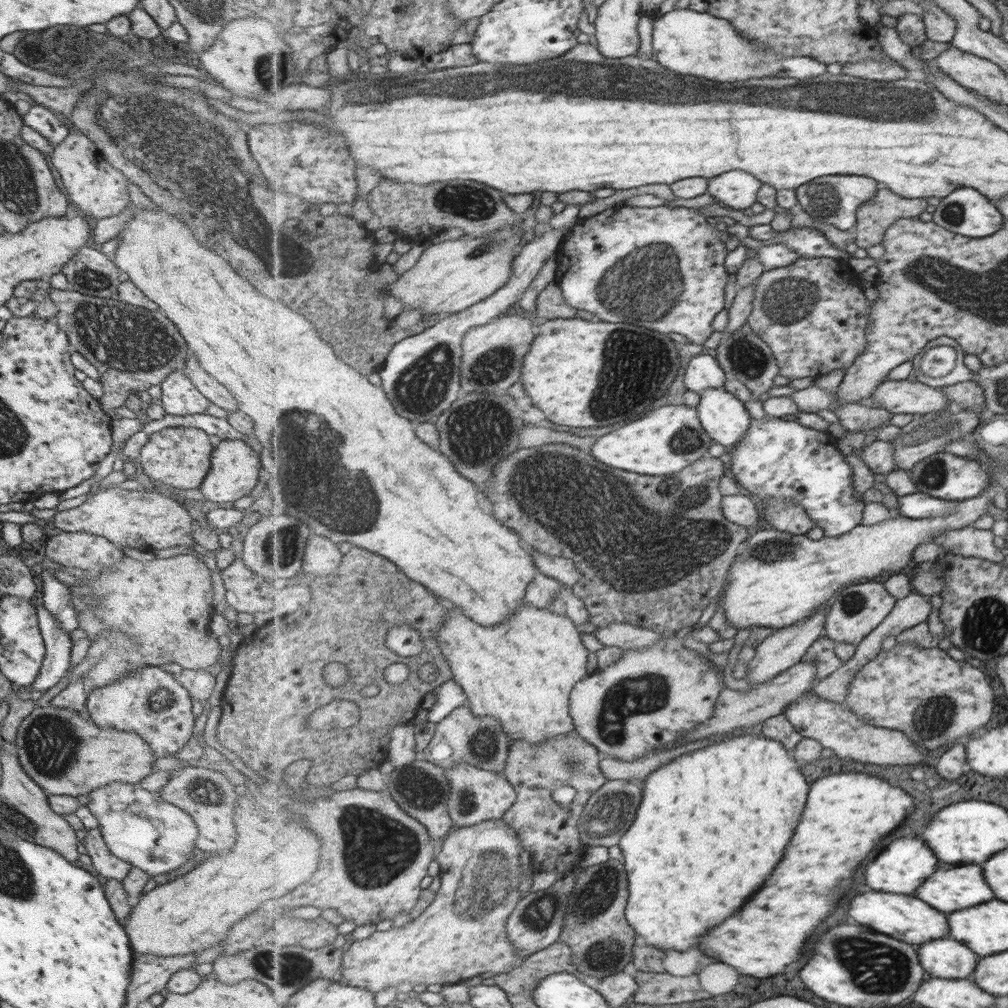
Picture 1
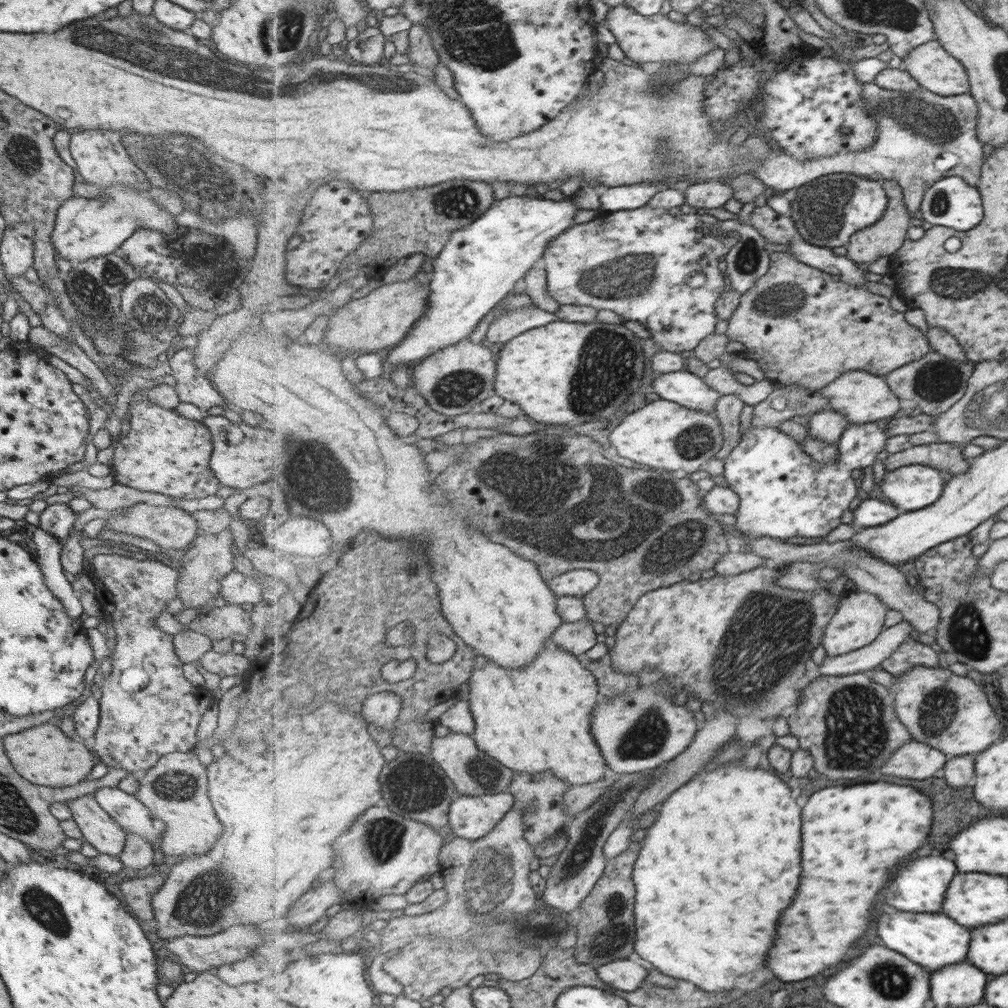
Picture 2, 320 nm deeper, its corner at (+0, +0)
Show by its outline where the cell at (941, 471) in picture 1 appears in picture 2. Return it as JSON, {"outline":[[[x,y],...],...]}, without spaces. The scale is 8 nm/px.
{"outline":[[[911,464],[886,471],[876,495],[892,502],[897,508],[918,511],[929,507],[940,497],[945,484],[943,474],[926,464]]]}

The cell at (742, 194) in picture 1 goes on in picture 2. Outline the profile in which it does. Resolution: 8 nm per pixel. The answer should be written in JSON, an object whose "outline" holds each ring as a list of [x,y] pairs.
{"outline":[[[703,181],[683,188],[687,205],[696,209],[721,208],[735,196],[732,186],[719,181]]]}

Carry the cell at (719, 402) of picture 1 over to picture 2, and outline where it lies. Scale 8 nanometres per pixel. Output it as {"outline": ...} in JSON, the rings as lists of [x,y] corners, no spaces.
{"outline":[[[687,370],[656,374],[651,388],[661,399],[700,411],[716,410],[717,401],[723,396]]]}

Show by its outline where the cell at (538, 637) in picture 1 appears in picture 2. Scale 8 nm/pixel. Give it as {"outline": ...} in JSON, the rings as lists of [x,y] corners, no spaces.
{"outline":[[[553,639],[546,643],[544,650],[540,652],[540,655],[535,659],[535,662],[532,662],[530,666],[525,666],[523,668],[514,668],[513,670],[510,668],[503,668],[498,664],[495,664],[492,660],[489,660],[486,656],[477,655],[476,665],[474,666],[474,671],[473,674],[471,674],[468,685],[470,688],[468,701],[470,702],[471,713],[476,721],[476,729],[474,730],[473,737],[476,740],[479,749],[495,758],[495,760],[498,760],[501,764],[512,768],[516,773],[520,771],[528,772],[528,774],[540,774],[540,772],[551,771],[555,773],[555,776],[559,776],[561,780],[571,784],[571,786],[581,786],[582,784],[599,782],[600,780],[603,780],[606,775],[610,774],[609,764],[606,761],[606,758],[603,757],[592,730],[591,719],[593,719],[593,712],[595,712],[595,707],[597,707],[597,704],[602,700],[597,678],[594,676],[593,672],[587,670],[586,662],[582,660],[581,657],[558,646]]]}

